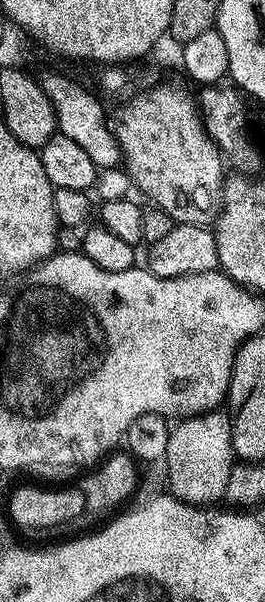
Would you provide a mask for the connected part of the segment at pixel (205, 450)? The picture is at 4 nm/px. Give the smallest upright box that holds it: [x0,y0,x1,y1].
[163,409,235,505]

